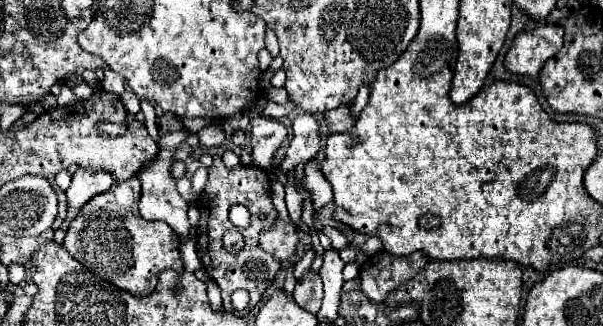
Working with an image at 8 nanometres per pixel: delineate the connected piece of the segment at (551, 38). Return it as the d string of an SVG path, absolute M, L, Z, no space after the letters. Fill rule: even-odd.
M556 23L522 31L506 53L506 69L520 75L538 75L544 63L560 51L562 35L564 27Z

